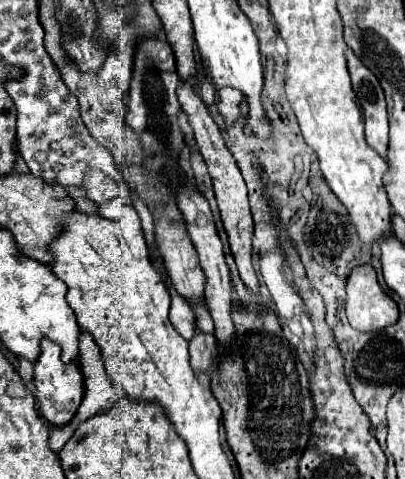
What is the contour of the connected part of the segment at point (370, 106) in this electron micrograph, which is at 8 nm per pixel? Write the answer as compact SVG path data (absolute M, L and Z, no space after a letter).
M351 48L345 50L345 56L347 56L347 68L351 74L353 90L361 102L363 116L365 116L367 144L373 150L377 150L379 156L387 158L389 122L387 122L387 102L385 102L383 88L377 76L353 54Z

